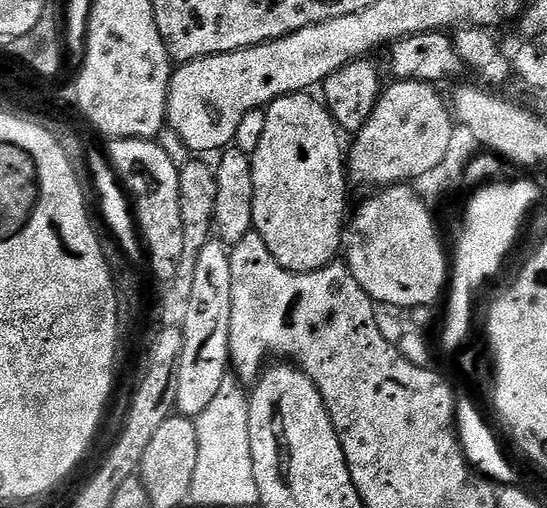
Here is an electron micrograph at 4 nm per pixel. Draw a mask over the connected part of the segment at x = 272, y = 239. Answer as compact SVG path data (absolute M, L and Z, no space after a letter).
M296 92L292 96L280 96L274 103L268 105L264 116L264 129L260 132L260 137L256 140L256 149L251 149L252 157L252 173L254 174L254 218L252 219L252 227L262 238L262 242L266 242L266 246L270 250L270 254L274 254L274 258L286 270L291 272L316 272L320 268L325 268L327 264L333 263L337 259L336 251L341 251L342 237L346 232L346 216L344 220L344 211L348 208L348 188L350 189L350 176L346 171L346 148L340 145L342 133L336 127L328 109L324 107L319 99L316 100L312 94L308 92Z

